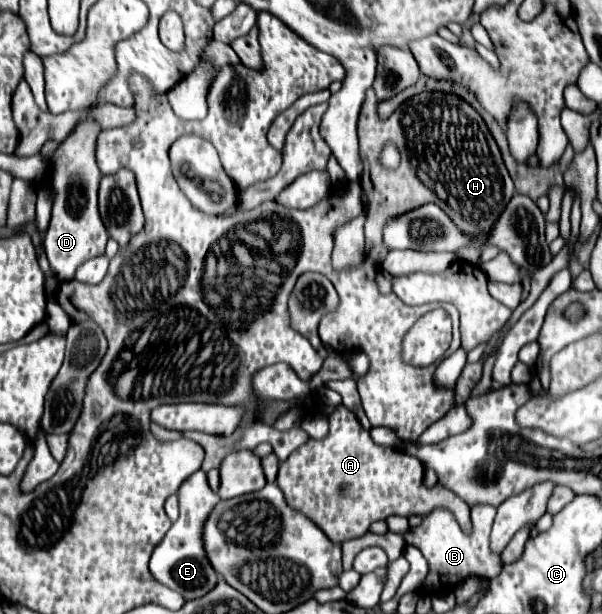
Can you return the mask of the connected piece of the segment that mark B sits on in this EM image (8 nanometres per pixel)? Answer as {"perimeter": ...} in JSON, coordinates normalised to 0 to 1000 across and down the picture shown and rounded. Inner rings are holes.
{"perimeter":[[[787,822],[781,832],[787,862],[784,871],[771,871],[754,839],[741,832],[741,826],[724,826],[714,839],[701,845],[694,858],[681,858],[671,868],[674,888],[694,891],[714,920],[714,930],[698,956],[701,966],[714,966],[721,956],[757,956],[774,940],[821,943],[831,936],[837,917],[831,910],[831,901],[821,901],[814,894],[814,858],[819,855],[824,832],[817,822]]]}

